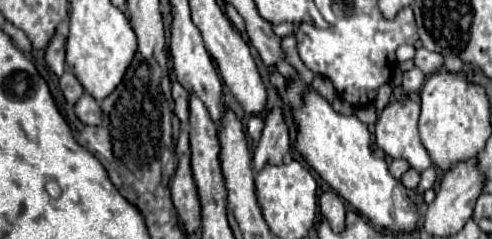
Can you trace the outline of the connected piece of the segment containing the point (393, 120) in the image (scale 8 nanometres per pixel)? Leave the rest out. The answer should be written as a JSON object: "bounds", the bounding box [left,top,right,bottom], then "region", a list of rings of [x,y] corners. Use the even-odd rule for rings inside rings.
{"bounds":[375,101,431,173],"region":[[[393,101],[389,103],[377,123],[375,139],[385,155],[393,159],[407,159],[419,173],[431,167],[431,157],[419,137],[419,105],[413,101]]]}

